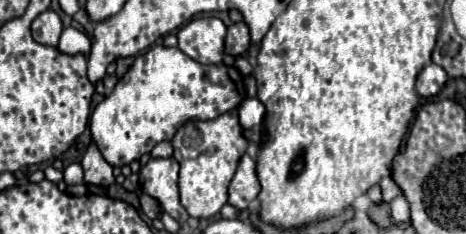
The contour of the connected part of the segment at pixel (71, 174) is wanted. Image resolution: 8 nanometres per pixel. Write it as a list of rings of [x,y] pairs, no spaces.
[[[72,163],[64,169],[64,183],[66,185],[76,185],[76,183],[82,183],[82,181],[84,181],[84,175],[82,175],[80,163]]]

